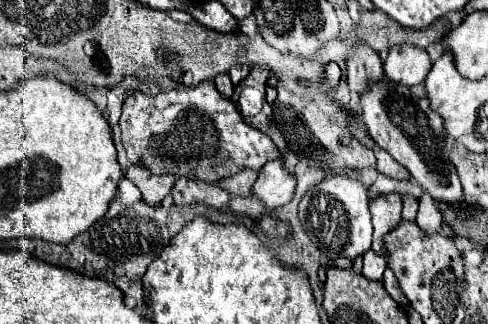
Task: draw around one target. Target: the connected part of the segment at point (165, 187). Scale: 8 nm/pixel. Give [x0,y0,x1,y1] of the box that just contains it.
[125,165,175,205]

